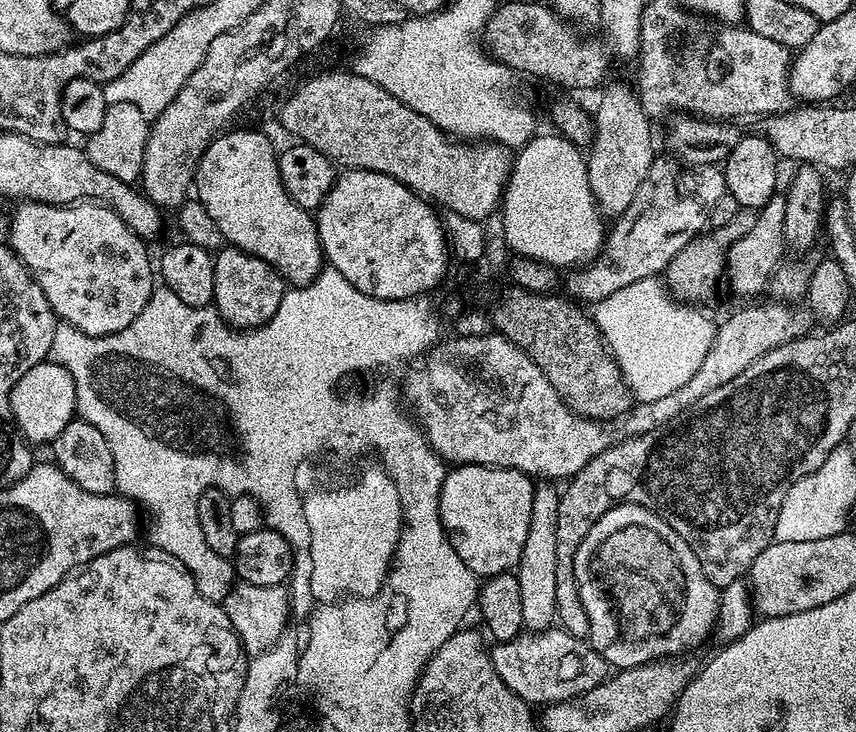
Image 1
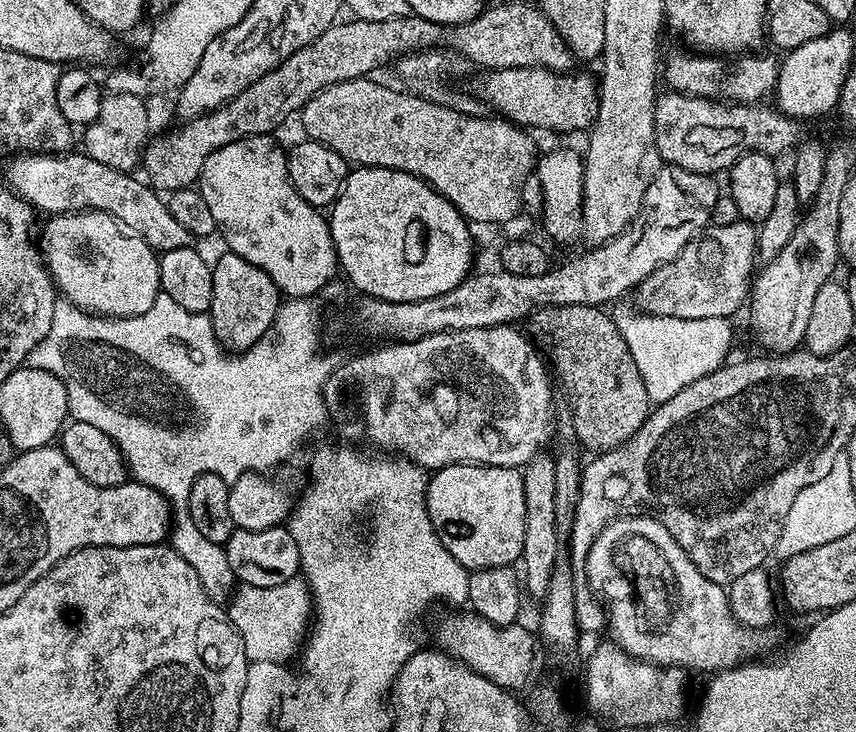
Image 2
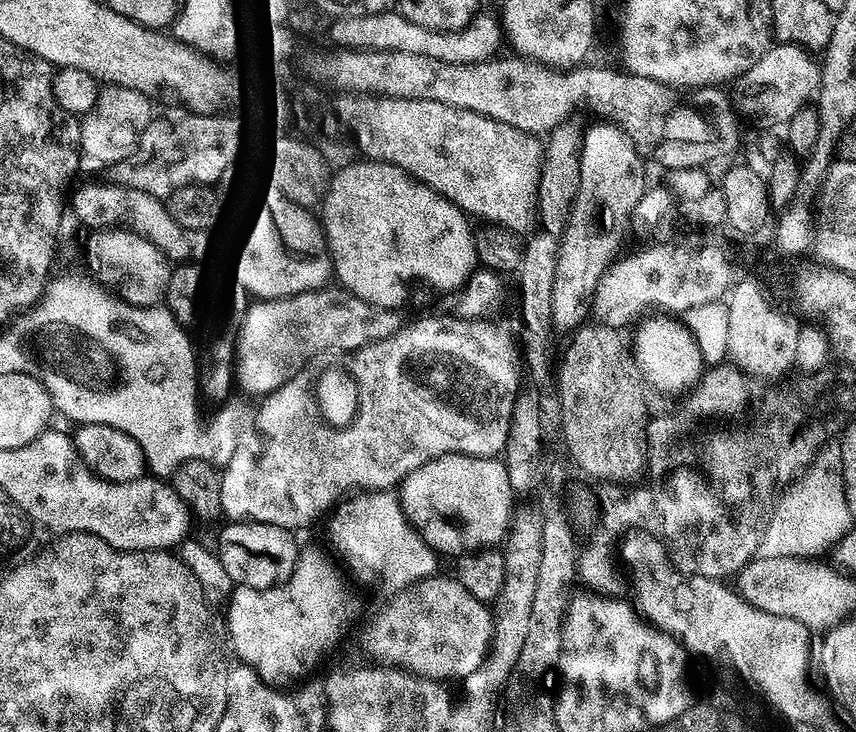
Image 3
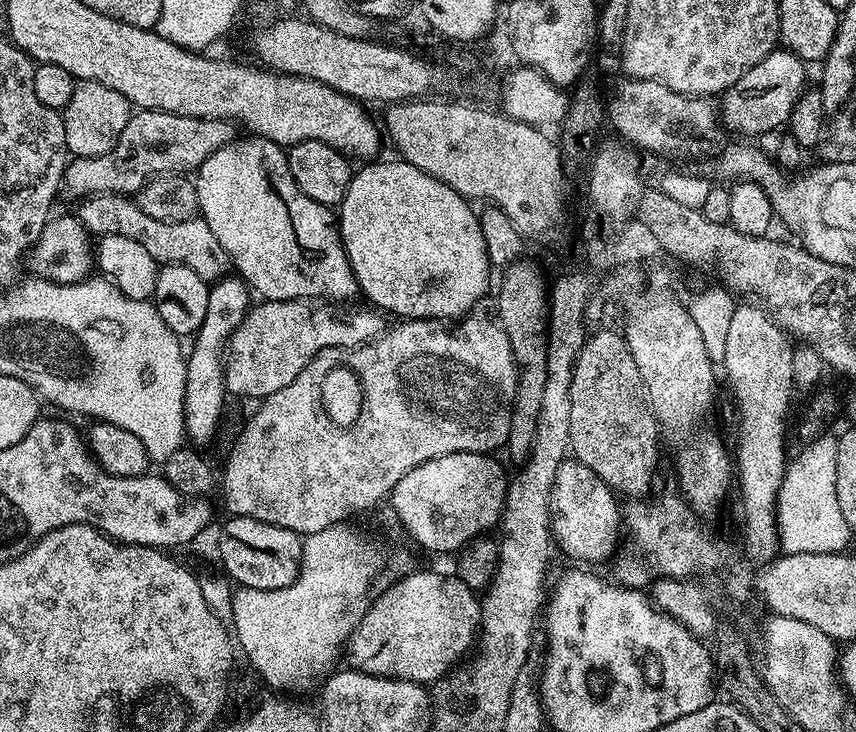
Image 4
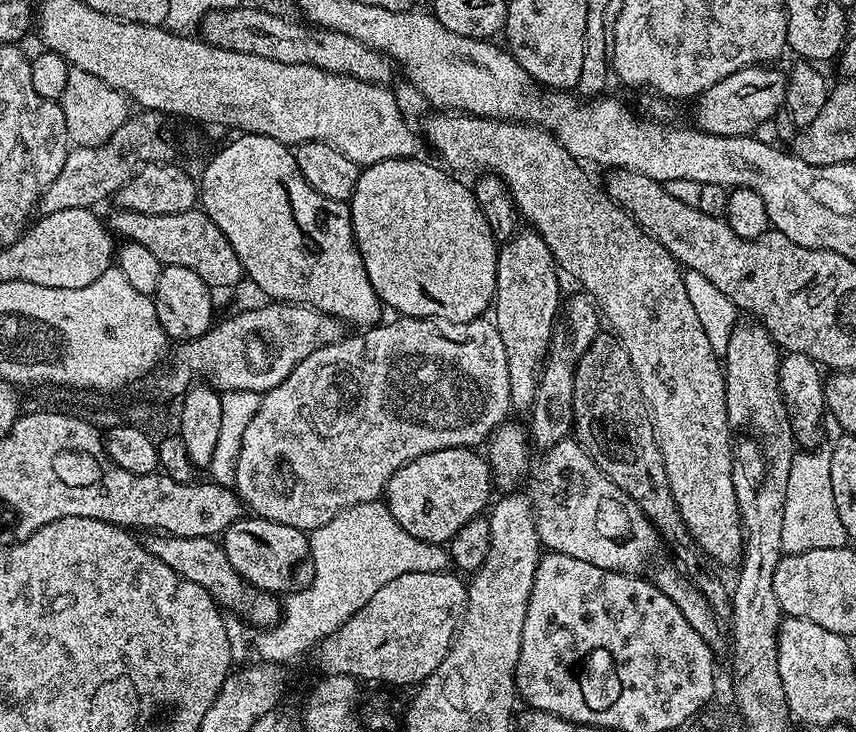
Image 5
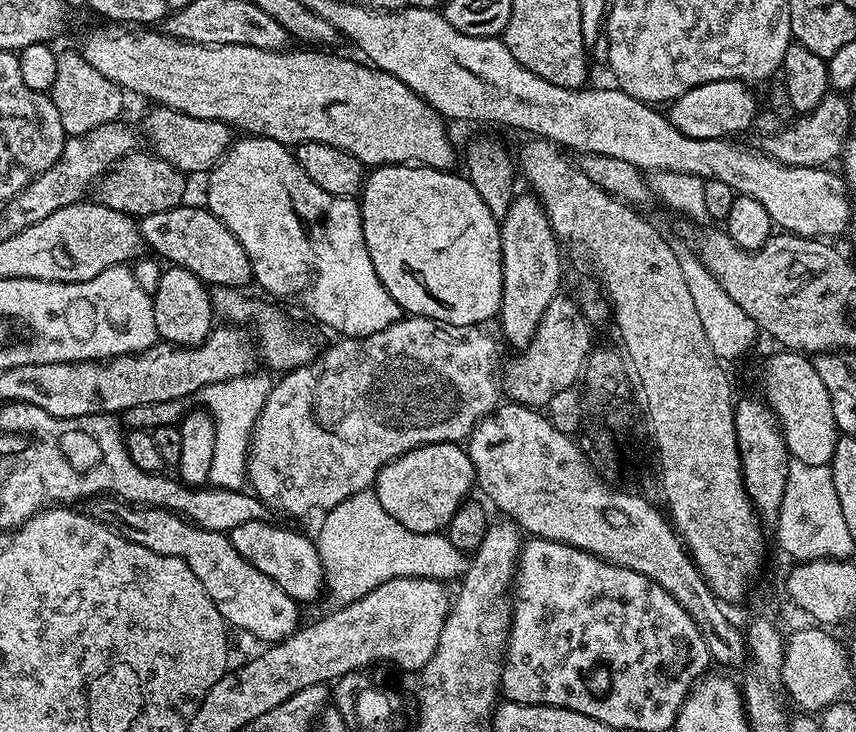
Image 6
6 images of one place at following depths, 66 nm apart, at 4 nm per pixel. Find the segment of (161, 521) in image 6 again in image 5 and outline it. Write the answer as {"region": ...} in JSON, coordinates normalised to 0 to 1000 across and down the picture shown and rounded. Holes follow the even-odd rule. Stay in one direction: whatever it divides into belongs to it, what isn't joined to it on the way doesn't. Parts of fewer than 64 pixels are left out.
{"region":[[[173,730],[169,734],[167,734],[166,742],[175,757],[180,757],[180,762],[189,762],[189,768],[194,768],[194,773],[199,773],[199,779],[203,779],[213,790],[239,803],[249,820],[265,832],[268,837],[270,837],[269,835],[277,836],[278,840],[286,842],[292,851],[304,852],[299,855],[317,855],[327,847],[328,821],[319,810],[296,803],[278,786],[269,773],[269,768],[264,762],[264,751],[256,736],[246,732],[215,735],[195,730]]]}

